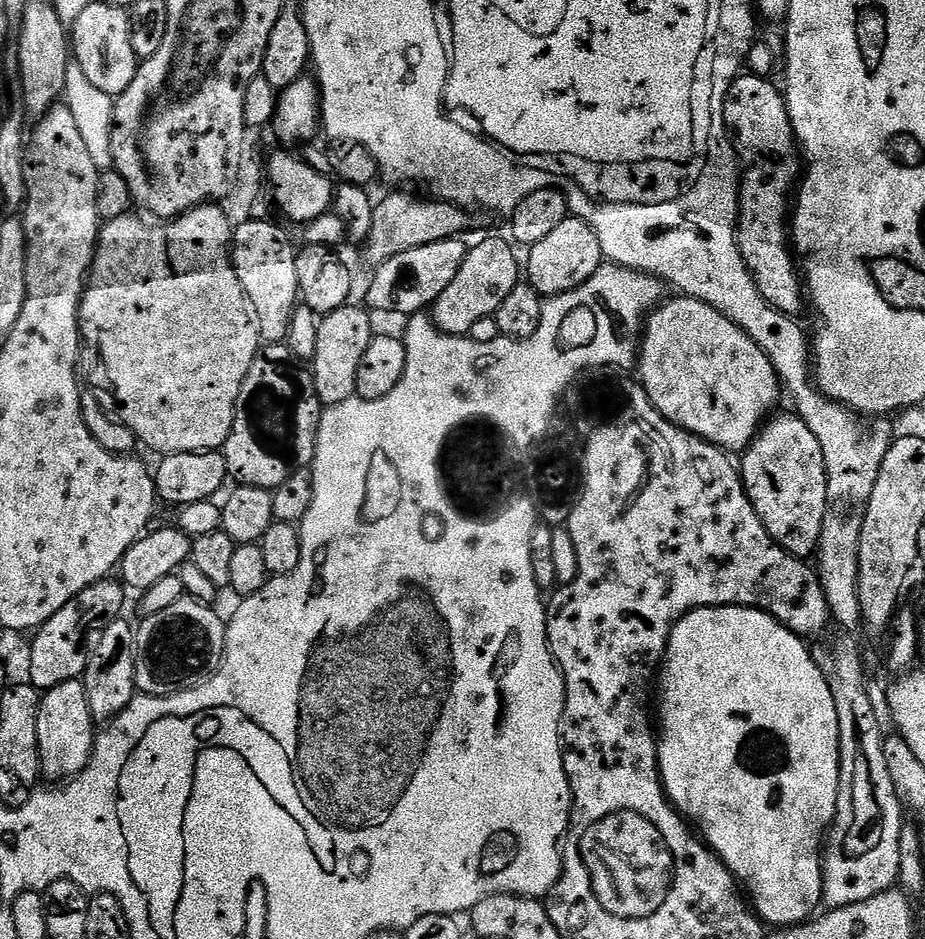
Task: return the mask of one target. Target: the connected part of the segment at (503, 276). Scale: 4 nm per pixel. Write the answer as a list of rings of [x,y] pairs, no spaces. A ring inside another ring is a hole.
[[[492,236],[481,244],[472,244],[458,270],[457,277],[430,308],[430,315],[436,327],[445,336],[468,336],[482,318],[495,316],[498,306],[510,295],[510,290],[521,283],[522,264],[516,261],[517,249],[507,239]]]

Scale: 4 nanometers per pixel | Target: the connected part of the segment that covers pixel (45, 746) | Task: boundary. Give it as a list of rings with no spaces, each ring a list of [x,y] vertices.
[[[83,679],[62,682],[47,689],[40,697],[38,710],[38,750],[40,751],[40,770],[45,781],[64,782],[78,776],[92,757],[92,745],[97,733],[92,732],[94,721],[90,706],[86,702]]]

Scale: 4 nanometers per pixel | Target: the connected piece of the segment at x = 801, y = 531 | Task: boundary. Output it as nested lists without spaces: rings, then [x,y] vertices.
[[[795,414],[773,415],[744,449],[742,459],[740,479],[770,538],[791,556],[815,557],[828,509],[828,487],[826,458],[822,458],[822,445],[810,426]]]

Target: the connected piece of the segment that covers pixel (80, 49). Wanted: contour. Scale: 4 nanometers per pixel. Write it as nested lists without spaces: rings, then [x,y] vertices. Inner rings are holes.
[[[93,2],[82,10],[82,14],[70,25],[70,52],[74,63],[82,66],[90,83],[105,94],[118,97],[134,82],[138,61],[134,46],[130,46],[130,22],[128,12],[116,4]]]

